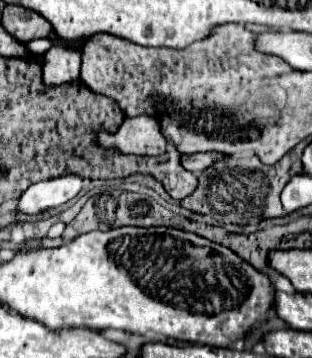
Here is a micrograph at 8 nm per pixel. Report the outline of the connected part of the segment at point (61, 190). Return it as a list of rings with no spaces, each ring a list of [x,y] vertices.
[[[65,175],[31,185],[17,201],[17,211],[25,215],[41,215],[47,209],[61,207],[73,199],[83,187],[79,175]]]

